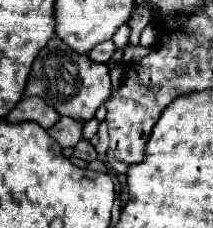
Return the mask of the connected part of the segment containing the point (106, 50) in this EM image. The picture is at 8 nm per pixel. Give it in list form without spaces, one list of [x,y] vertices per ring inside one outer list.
[[[102,41],[88,53],[88,57],[96,63],[108,63],[108,59],[114,55],[114,51],[116,51],[114,41]]]

